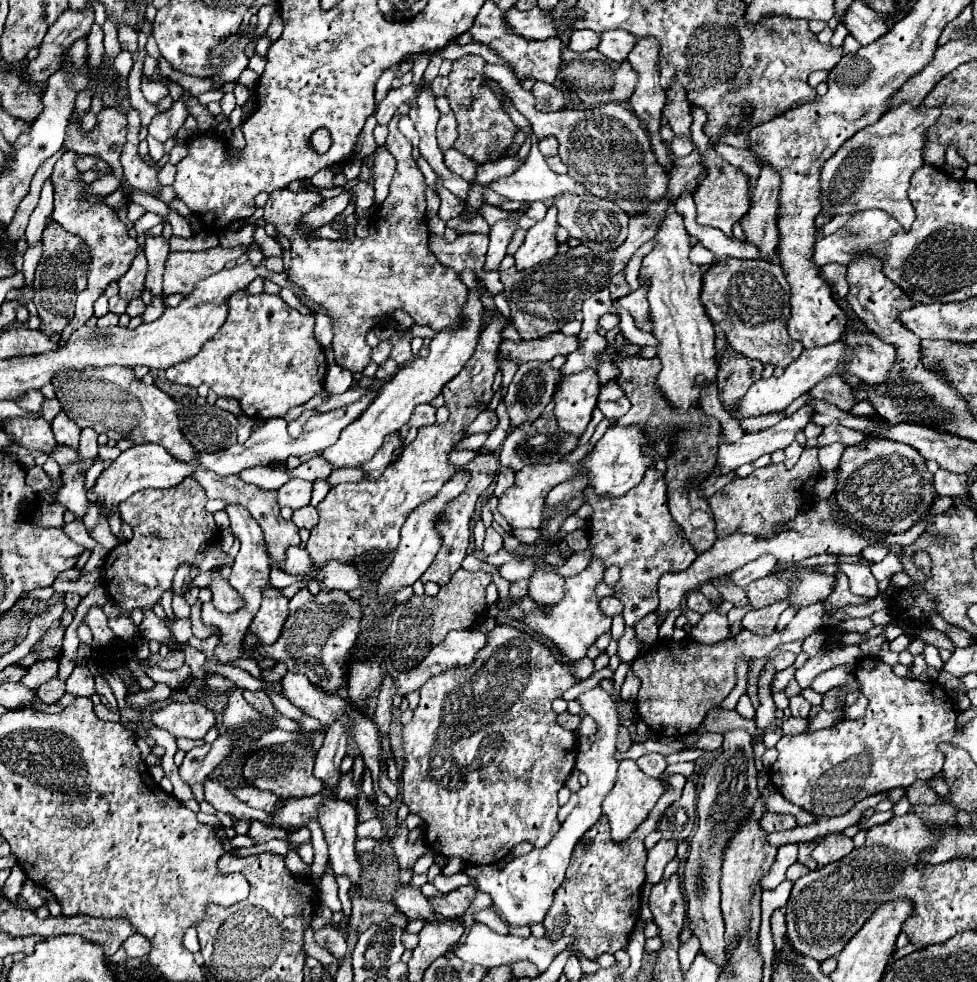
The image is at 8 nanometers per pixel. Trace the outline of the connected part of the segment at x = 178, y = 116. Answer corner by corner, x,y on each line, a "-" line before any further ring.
174,101
174,105
168,111
158,113
152,119
152,123
148,127
148,133
154,139
158,139
160,143
166,143
168,139
174,139
176,137
178,129
184,125
186,117
188,117
188,111
186,111
184,103
182,101

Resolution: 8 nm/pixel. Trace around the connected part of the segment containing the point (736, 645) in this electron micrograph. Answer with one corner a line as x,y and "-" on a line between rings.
814,603
798,611
796,617
784,627
784,631
774,631
770,635
758,635
748,629
742,629
734,641
722,641
722,645
700,645
692,639
682,639
674,643
672,649
646,649
632,665
632,671
642,681
636,699
638,717
646,721
646,725
656,737
682,737
694,733
704,721
706,713
712,707
718,707
734,689
738,657
766,657
780,643
806,639
822,627
822,615
822,603

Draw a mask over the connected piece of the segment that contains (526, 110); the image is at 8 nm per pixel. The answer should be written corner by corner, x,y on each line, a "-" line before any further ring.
486,63
484,75
504,89
514,107
530,121
538,141
548,135
554,135
560,141
558,157
564,165
568,165
568,175
576,181
584,181
592,195
616,201
616,205
620,205
628,215
642,213
652,201
658,201
666,195
668,173
656,161
650,149
648,133
640,119
620,103
596,105
596,109
566,107
556,113
536,113
536,101
532,101
532,93
516,81
506,65

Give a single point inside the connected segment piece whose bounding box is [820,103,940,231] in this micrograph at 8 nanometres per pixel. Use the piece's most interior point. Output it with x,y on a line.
872,171

